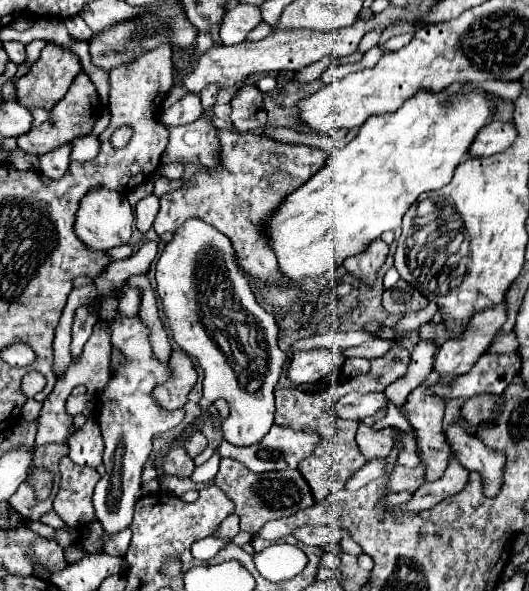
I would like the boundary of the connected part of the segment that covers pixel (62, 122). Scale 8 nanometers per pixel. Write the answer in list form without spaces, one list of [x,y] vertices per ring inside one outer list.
[[[81,72],[75,80],[75,84],[69,88],[69,92],[63,96],[63,100],[51,110],[51,118],[47,122],[43,122],[41,126],[33,128],[29,134],[19,136],[17,144],[25,154],[35,154],[35,156],[45,154],[47,150],[53,150],[53,148],[57,148],[65,142],[71,142],[77,136],[89,134],[95,120],[103,114],[101,108],[103,106],[101,106],[101,100],[97,96],[97,90],[95,90],[93,82],[89,82],[89,76],[85,72]]]

